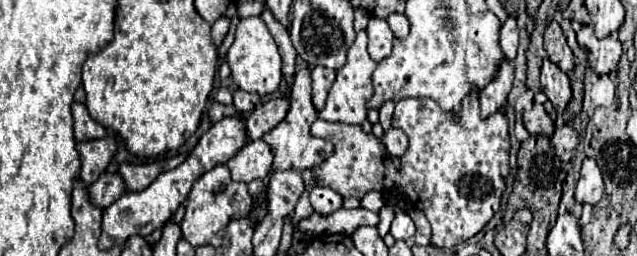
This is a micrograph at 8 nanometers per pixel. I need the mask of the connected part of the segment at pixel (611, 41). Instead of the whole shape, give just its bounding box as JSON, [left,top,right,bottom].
[576,25,621,75]

